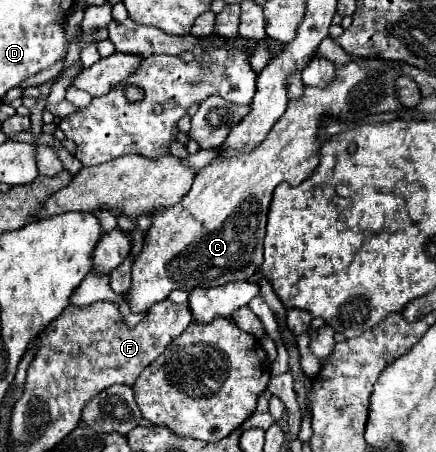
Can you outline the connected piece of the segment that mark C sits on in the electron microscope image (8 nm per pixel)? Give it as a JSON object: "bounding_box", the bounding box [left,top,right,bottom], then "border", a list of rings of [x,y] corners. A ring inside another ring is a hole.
{"bounding_box":[126,56,404,314],"border":[[[372,56],[372,58],[366,58],[366,66],[360,66],[358,62],[348,62],[344,66],[336,66],[336,76],[332,78],[330,84],[326,84],[324,88],[318,88],[318,86],[304,86],[304,94],[298,98],[298,100],[290,100],[288,102],[288,110],[284,112],[284,116],[272,126],[272,130],[268,132],[266,140],[260,142],[254,150],[246,152],[246,154],[236,154],[236,156],[218,156],[212,160],[212,164],[204,166],[202,170],[198,170],[196,174],[196,180],[190,188],[190,192],[176,204],[176,206],[170,206],[170,208],[154,208],[152,212],[148,212],[148,216],[152,218],[152,224],[144,236],[144,246],[140,250],[140,254],[136,256],[134,264],[132,264],[132,284],[130,284],[130,290],[126,292],[126,300],[130,304],[130,310],[134,314],[138,312],[146,312],[150,310],[156,302],[164,300],[172,290],[194,290],[196,286],[202,286],[202,288],[212,288],[212,286],[220,286],[220,284],[226,284],[226,282],[234,282],[234,280],[248,280],[254,276],[254,272],[258,270],[258,266],[262,264],[262,242],[264,242],[264,236],[266,236],[266,214],[268,214],[268,206],[270,206],[270,198],[272,198],[272,192],[274,188],[280,184],[280,182],[290,182],[292,180],[292,186],[298,186],[302,184],[320,164],[320,132],[322,132],[322,122],[324,120],[338,120],[338,122],[360,122],[368,116],[376,116],[376,114],[398,114],[404,106],[400,106],[400,100],[398,100],[398,94],[396,94],[396,80],[402,76],[400,74],[400,68],[398,68],[400,62],[390,62],[390,60],[384,60],[380,56]]]}

